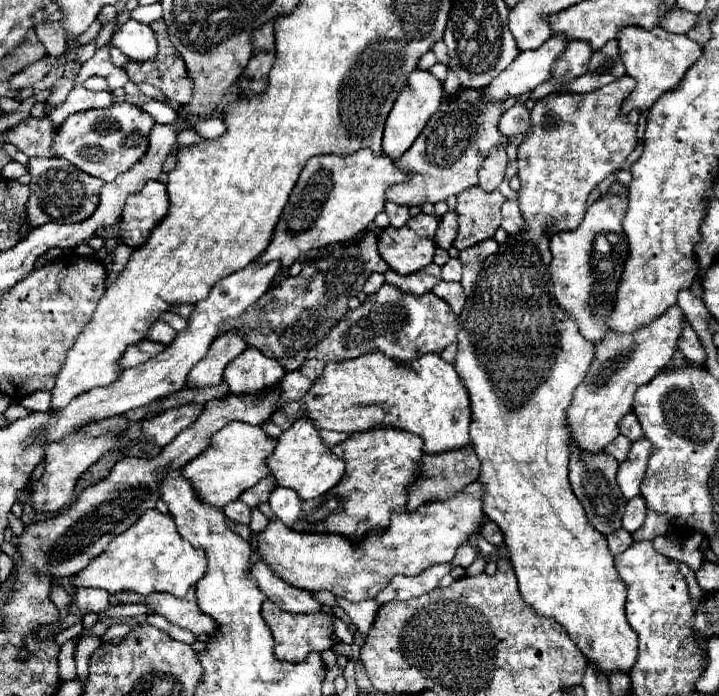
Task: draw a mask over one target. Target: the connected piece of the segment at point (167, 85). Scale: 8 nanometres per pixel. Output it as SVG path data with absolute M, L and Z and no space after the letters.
M164 20L150 24L150 28L154 30L154 34L158 38L158 56L154 60L140 62L140 64L128 62L126 64L128 78L134 84L148 82L148 84L156 86L168 96L168 100L184 106L186 102L190 102L190 98L194 94L194 84L190 82L188 70L184 66L178 50L174 48L174 44L170 42L170 38L166 34Z

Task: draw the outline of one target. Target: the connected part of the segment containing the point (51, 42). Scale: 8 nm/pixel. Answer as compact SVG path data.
M60 22L38 24L36 26L36 34L38 34L38 39L45 46L49 55L57 57L64 54L66 46L65 32L62 32L62 24Z

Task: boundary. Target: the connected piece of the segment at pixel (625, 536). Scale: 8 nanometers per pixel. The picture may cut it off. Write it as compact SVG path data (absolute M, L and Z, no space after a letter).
M620 528L618 532L608 534L608 536L606 536L606 540L608 540L608 548L610 548L610 552L616 556L616 554L624 552L624 550L632 544L632 534L630 534L630 532L626 532L624 528Z

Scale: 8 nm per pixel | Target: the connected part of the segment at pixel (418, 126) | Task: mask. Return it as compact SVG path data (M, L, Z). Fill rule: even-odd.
M416 70L414 74L410 74L408 84L402 88L402 94L400 94L398 100L394 102L394 108L390 110L388 120L386 120L382 150L384 150L384 154L386 154L388 158L396 160L396 158L400 158L400 156L412 146L412 142L418 138L418 134L422 132L422 128L424 128L424 124L428 122L428 118L432 116L432 112L438 110L442 98L444 98L442 82L438 82L430 72L426 72L426 70Z

